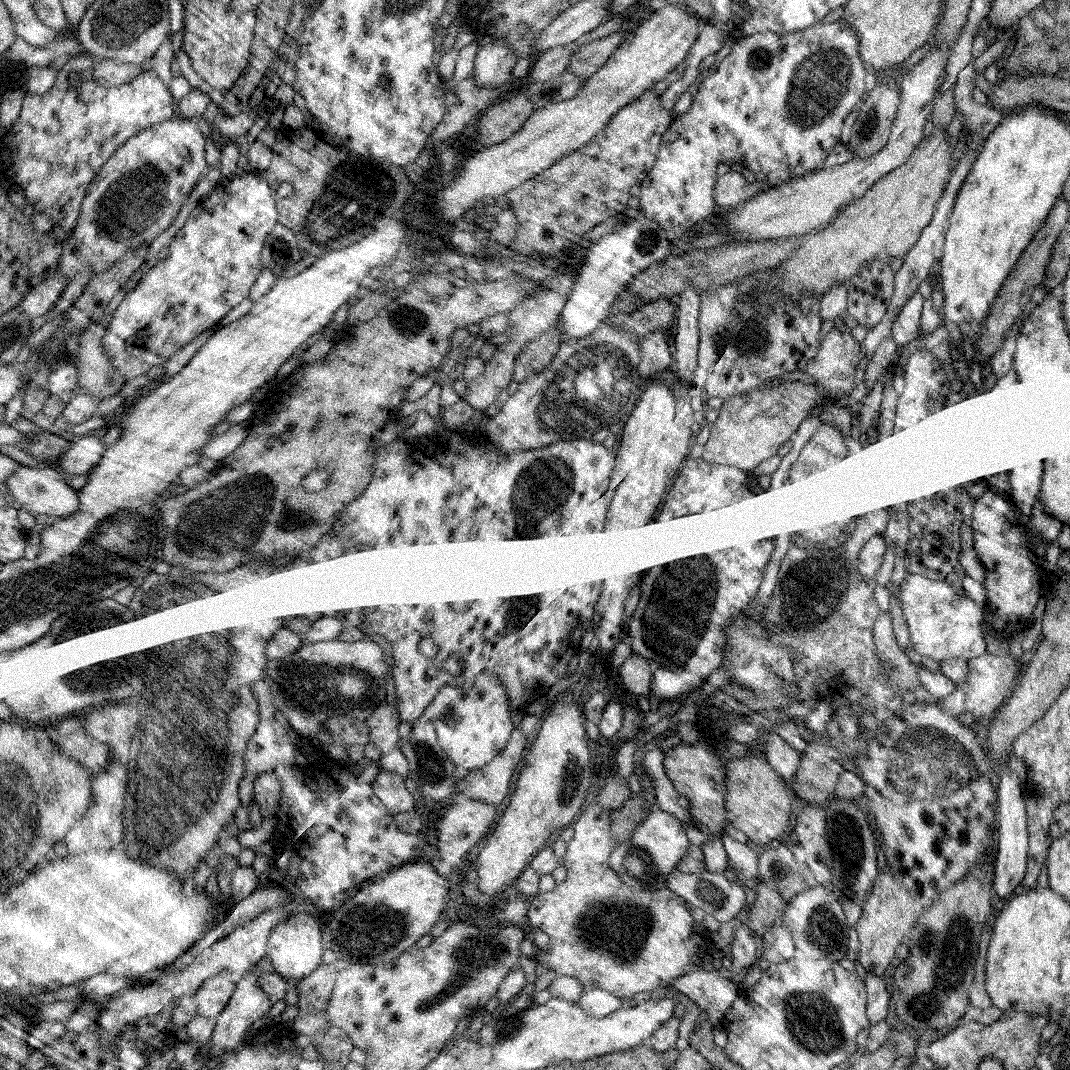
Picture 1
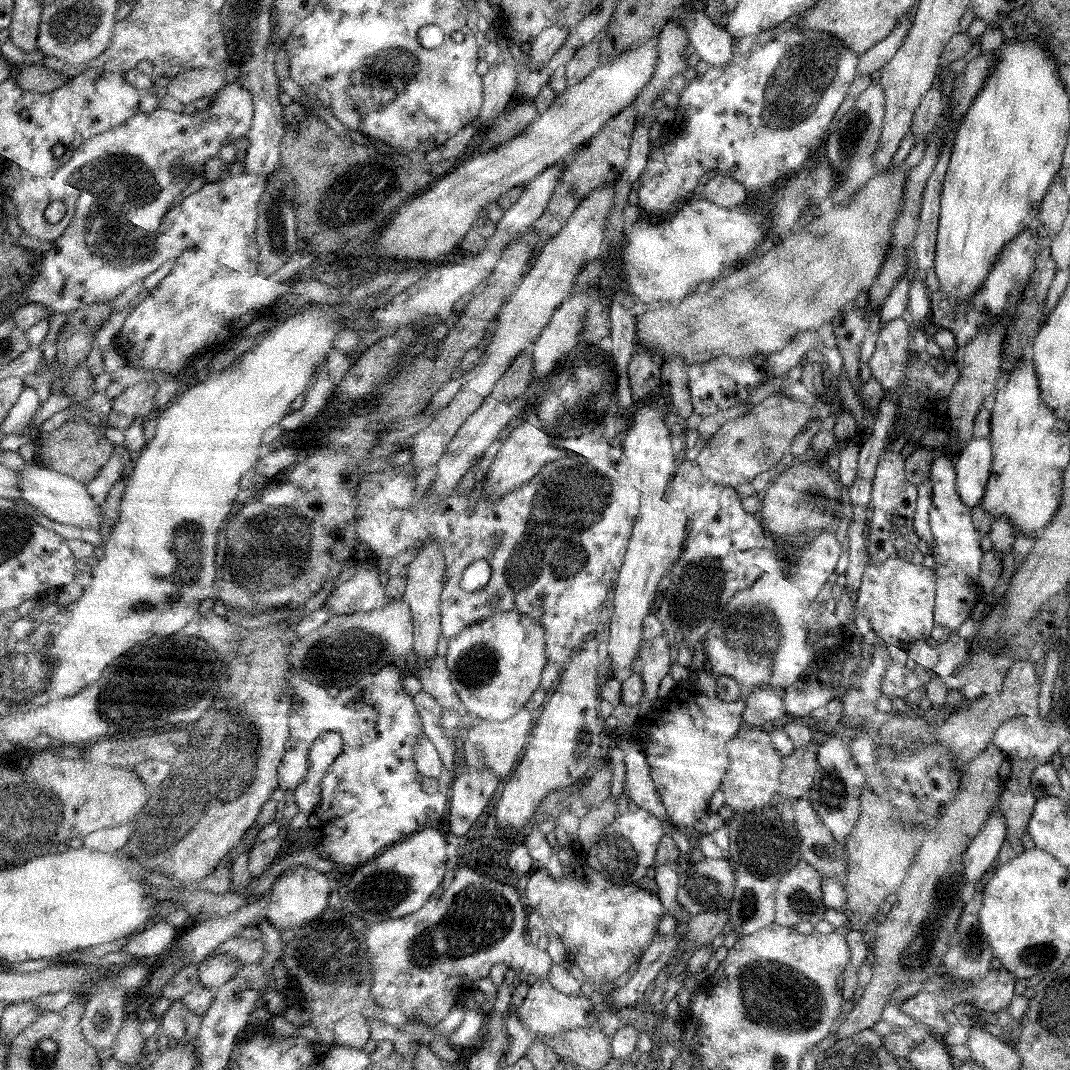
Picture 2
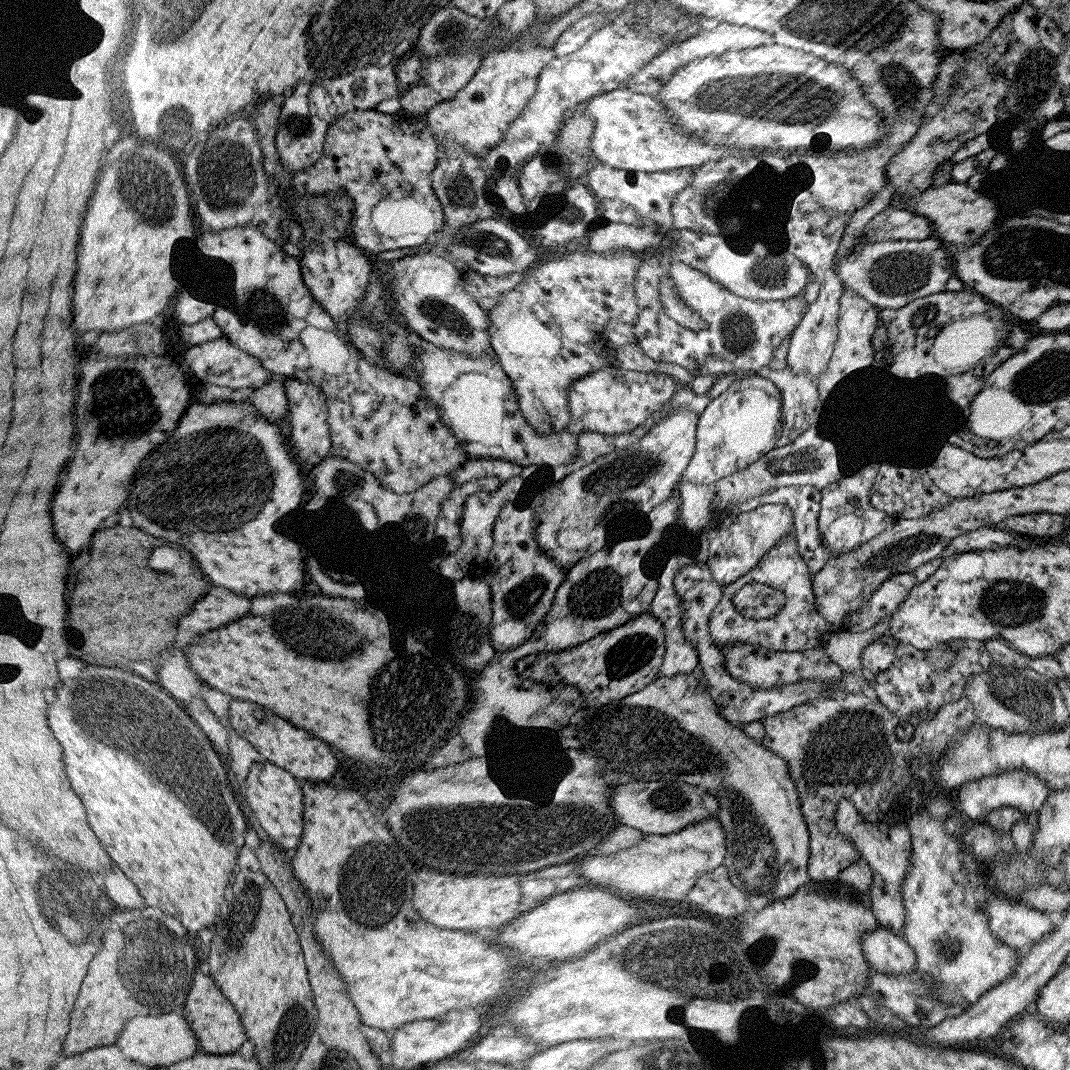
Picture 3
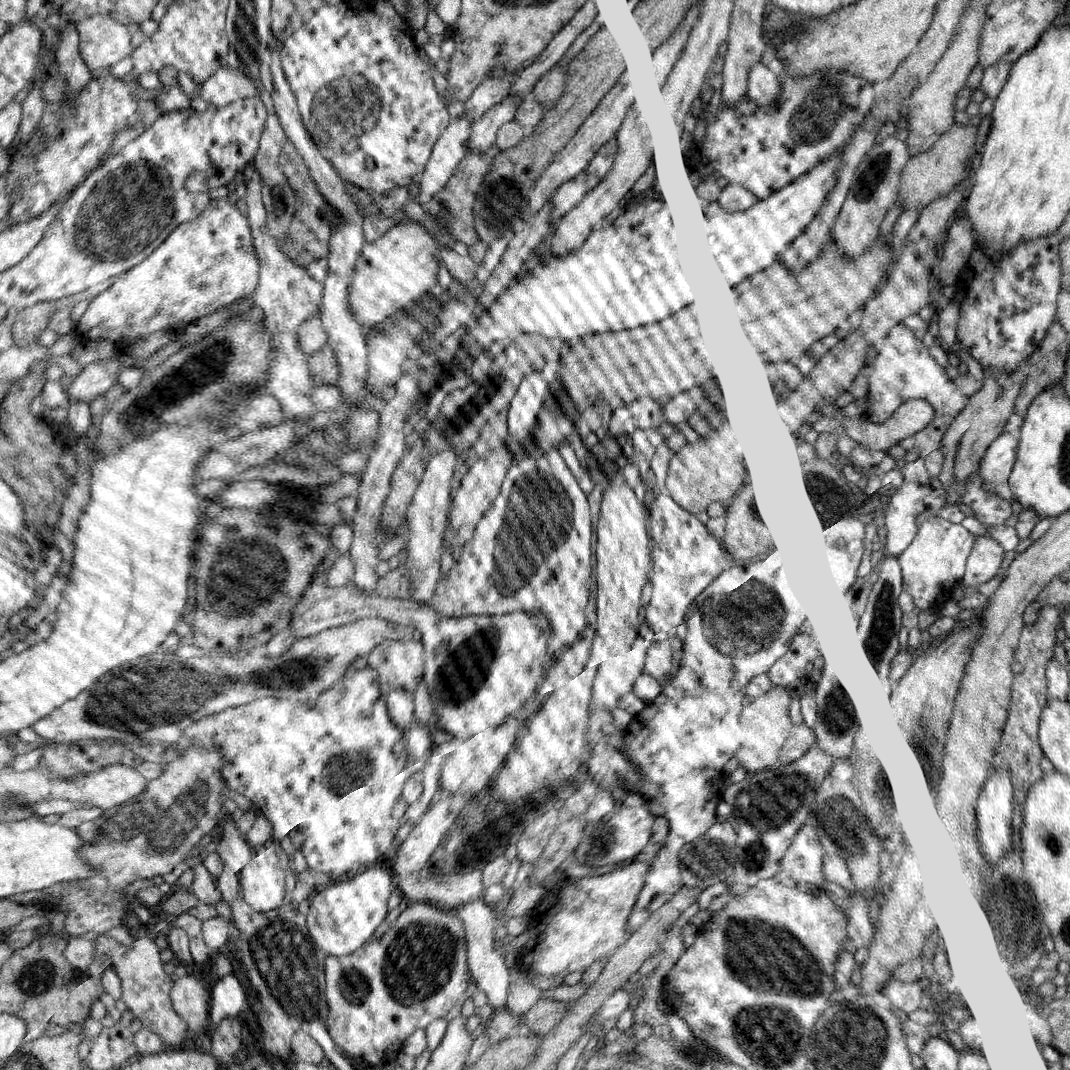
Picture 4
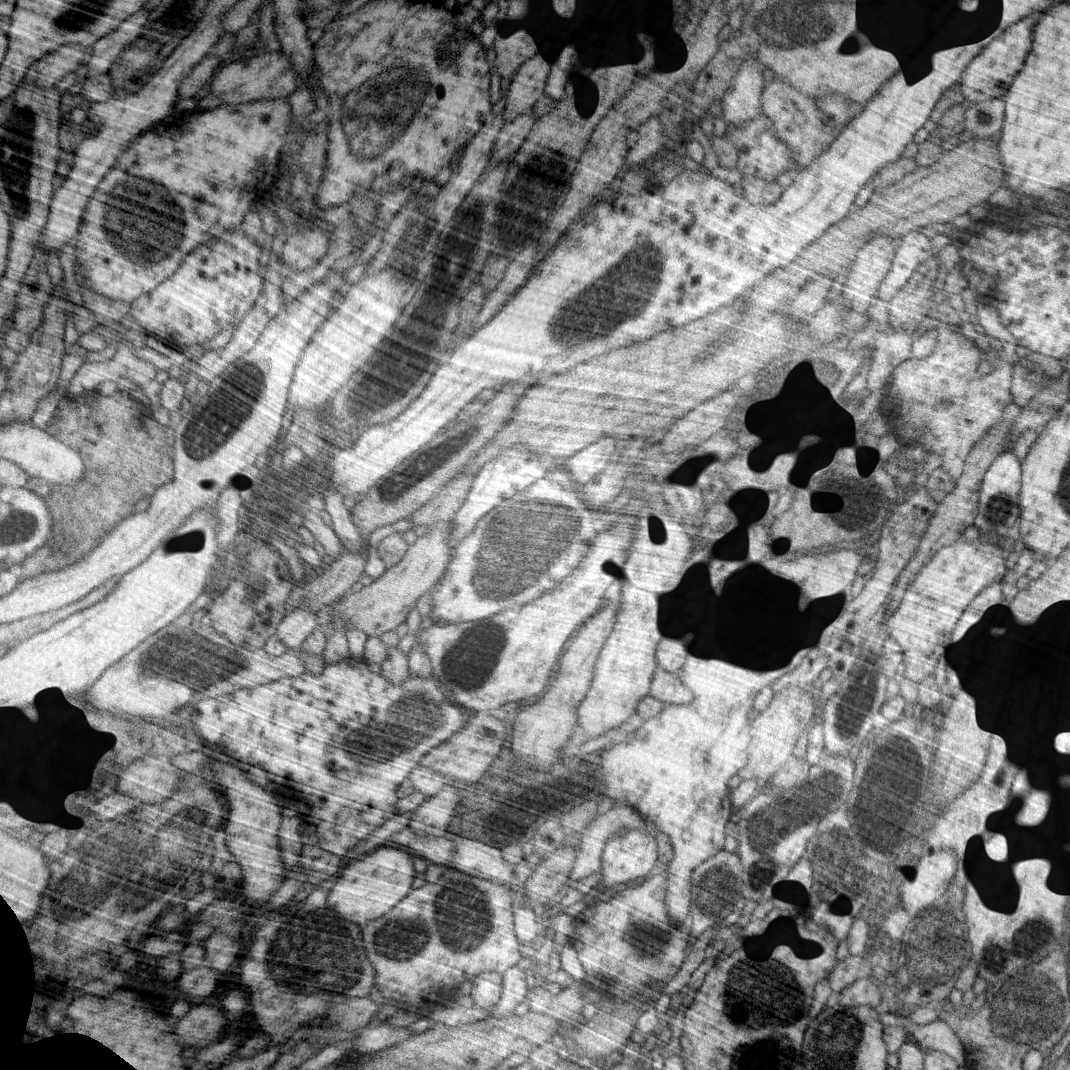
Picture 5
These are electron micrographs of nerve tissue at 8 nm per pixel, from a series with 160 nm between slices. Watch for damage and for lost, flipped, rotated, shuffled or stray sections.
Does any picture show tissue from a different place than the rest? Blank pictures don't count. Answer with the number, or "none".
3

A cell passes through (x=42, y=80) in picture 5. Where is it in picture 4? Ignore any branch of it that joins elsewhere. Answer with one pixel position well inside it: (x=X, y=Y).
(x=104, y=43)

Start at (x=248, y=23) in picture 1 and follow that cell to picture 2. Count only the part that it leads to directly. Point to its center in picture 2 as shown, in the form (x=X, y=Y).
(x=176, y=25)

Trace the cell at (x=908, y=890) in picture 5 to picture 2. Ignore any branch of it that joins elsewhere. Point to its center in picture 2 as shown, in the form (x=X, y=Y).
(x=977, y=861)

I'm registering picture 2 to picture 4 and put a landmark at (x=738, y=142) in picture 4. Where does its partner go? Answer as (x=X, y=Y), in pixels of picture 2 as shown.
(x=721, y=132)

